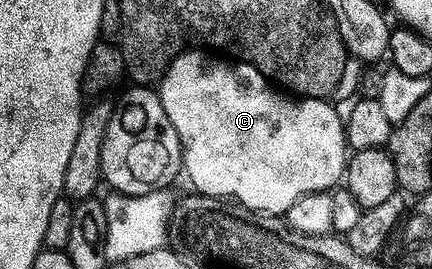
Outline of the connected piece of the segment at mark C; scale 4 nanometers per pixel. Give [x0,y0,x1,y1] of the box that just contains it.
[158,52,350,216]

